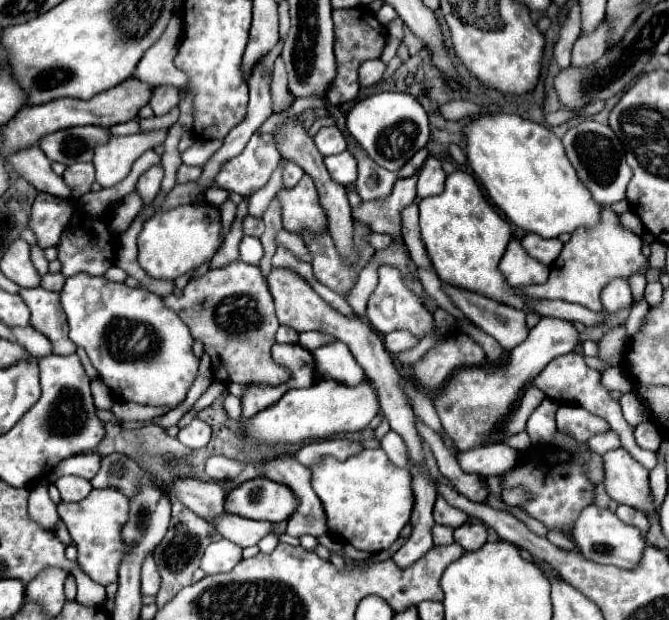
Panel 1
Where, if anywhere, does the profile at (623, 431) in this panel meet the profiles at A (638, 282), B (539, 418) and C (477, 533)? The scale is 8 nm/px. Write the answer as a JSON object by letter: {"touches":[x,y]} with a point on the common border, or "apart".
{"A":"apart","B":{"touches":[553,399]},"C":"apart"}

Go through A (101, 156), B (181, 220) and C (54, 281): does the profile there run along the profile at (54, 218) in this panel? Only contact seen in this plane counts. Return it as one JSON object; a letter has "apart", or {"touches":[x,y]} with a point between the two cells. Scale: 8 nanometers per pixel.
{"A":"apart","B":"apart","C":"apart"}

